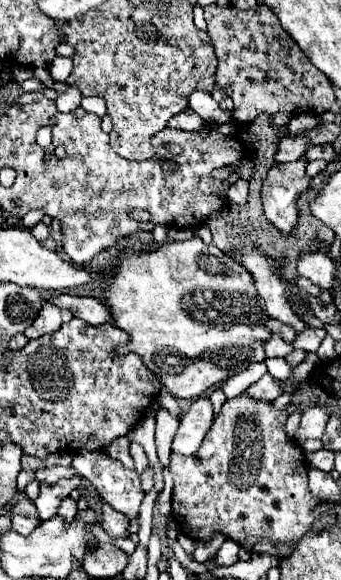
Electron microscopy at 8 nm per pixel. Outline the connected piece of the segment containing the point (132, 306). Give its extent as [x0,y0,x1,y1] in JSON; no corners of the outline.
[103,238,271,398]

